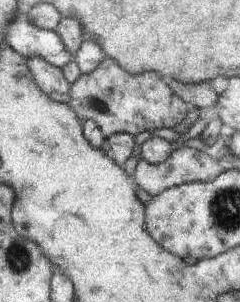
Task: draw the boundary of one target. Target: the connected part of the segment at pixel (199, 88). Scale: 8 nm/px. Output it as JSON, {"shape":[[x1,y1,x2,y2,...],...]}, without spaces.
{"shape":[[163,76,162,80,164,84,180,97,182,102,185,102,190,107,197,109,201,108,212,108,215,106,217,101,217,95,209,82,188,84,172,80,170,76]]}

